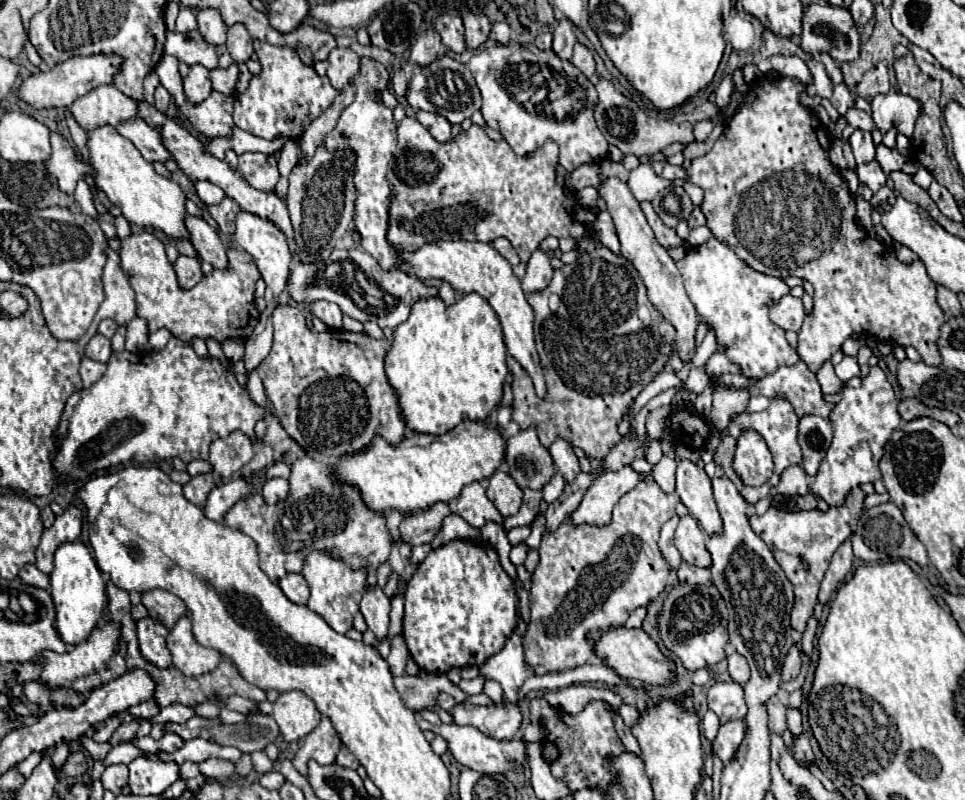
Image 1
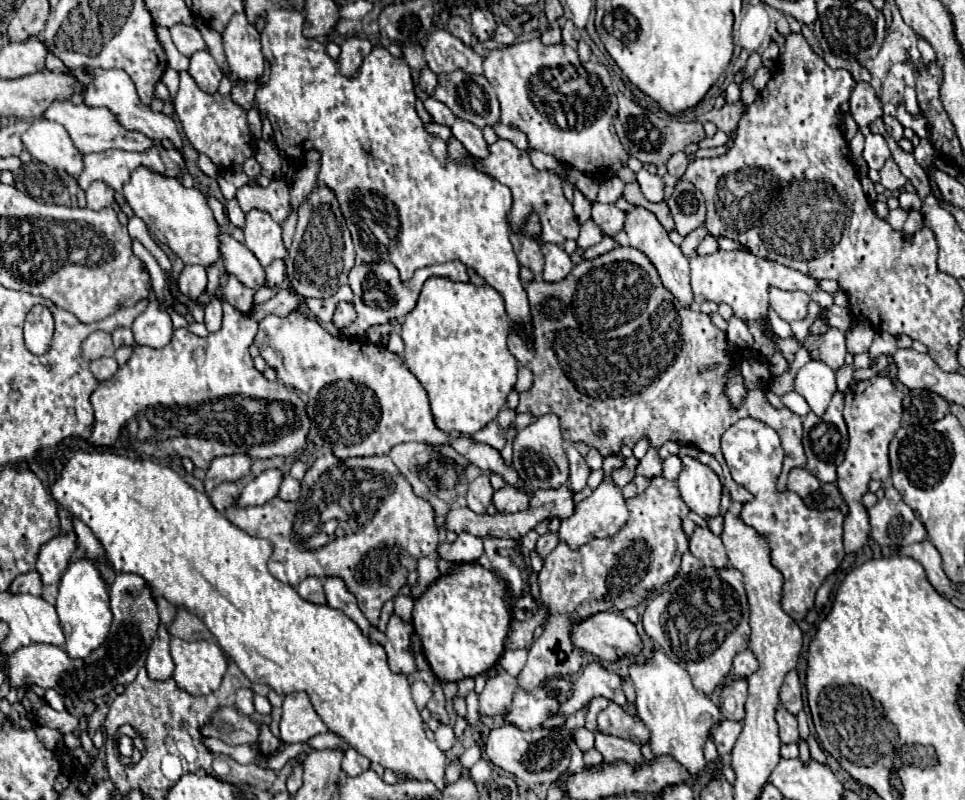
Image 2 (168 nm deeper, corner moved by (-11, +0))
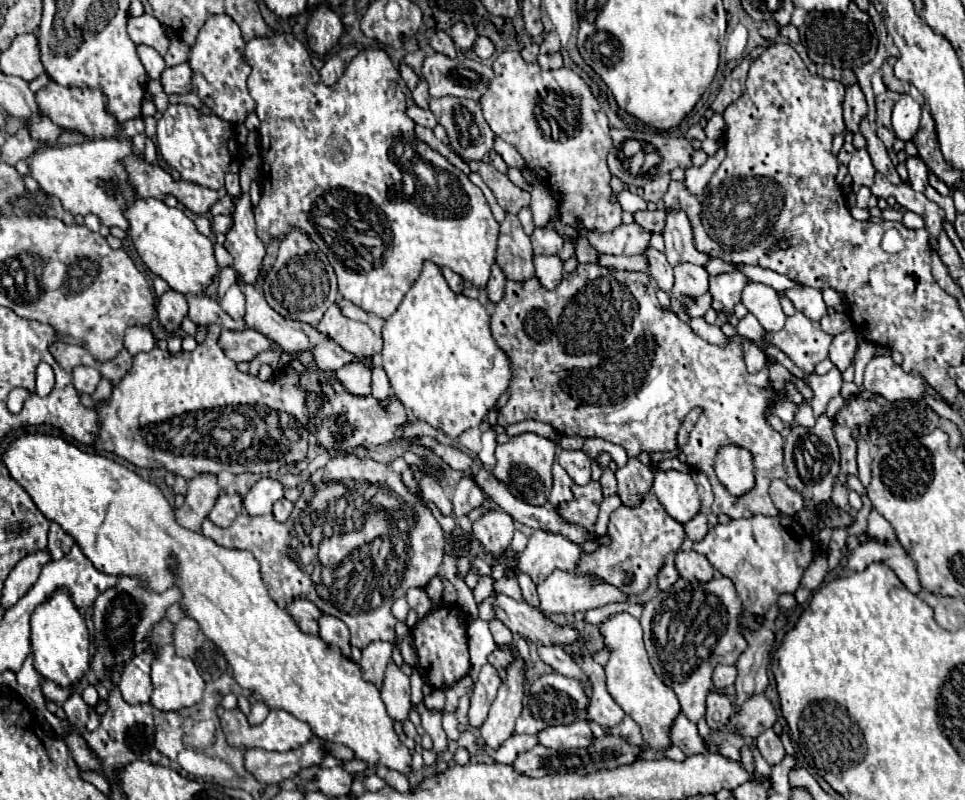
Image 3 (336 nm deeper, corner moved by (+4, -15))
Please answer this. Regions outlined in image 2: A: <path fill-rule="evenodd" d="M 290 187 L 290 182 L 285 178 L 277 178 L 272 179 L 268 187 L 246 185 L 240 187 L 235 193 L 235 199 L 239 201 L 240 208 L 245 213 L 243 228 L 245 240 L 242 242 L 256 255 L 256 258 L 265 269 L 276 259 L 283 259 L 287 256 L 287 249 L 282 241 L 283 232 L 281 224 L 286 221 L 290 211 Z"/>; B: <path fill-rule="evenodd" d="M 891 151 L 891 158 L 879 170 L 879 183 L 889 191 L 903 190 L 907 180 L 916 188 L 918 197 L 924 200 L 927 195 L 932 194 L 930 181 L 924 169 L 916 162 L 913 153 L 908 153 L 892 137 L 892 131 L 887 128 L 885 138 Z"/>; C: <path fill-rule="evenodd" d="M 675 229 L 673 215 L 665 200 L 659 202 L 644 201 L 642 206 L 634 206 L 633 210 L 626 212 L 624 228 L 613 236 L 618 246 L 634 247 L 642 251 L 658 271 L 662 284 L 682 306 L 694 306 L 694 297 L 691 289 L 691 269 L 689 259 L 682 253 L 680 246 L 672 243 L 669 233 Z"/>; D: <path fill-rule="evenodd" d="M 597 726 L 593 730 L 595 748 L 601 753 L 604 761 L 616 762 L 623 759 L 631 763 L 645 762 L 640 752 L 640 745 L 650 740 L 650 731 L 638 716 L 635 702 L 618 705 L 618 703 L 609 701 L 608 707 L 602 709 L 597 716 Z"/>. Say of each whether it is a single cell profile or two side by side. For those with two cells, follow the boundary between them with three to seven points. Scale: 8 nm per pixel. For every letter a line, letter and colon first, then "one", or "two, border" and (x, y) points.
A: two, border (245, 214), (254, 207), (259, 208), (267, 212), (280, 224)
B: two, border (892, 158), (899, 169), (907, 179)
C: two, border (640, 206), (649, 210), (668, 233)
D: two, border (598, 727), (604, 732), (631, 740), (639, 746)

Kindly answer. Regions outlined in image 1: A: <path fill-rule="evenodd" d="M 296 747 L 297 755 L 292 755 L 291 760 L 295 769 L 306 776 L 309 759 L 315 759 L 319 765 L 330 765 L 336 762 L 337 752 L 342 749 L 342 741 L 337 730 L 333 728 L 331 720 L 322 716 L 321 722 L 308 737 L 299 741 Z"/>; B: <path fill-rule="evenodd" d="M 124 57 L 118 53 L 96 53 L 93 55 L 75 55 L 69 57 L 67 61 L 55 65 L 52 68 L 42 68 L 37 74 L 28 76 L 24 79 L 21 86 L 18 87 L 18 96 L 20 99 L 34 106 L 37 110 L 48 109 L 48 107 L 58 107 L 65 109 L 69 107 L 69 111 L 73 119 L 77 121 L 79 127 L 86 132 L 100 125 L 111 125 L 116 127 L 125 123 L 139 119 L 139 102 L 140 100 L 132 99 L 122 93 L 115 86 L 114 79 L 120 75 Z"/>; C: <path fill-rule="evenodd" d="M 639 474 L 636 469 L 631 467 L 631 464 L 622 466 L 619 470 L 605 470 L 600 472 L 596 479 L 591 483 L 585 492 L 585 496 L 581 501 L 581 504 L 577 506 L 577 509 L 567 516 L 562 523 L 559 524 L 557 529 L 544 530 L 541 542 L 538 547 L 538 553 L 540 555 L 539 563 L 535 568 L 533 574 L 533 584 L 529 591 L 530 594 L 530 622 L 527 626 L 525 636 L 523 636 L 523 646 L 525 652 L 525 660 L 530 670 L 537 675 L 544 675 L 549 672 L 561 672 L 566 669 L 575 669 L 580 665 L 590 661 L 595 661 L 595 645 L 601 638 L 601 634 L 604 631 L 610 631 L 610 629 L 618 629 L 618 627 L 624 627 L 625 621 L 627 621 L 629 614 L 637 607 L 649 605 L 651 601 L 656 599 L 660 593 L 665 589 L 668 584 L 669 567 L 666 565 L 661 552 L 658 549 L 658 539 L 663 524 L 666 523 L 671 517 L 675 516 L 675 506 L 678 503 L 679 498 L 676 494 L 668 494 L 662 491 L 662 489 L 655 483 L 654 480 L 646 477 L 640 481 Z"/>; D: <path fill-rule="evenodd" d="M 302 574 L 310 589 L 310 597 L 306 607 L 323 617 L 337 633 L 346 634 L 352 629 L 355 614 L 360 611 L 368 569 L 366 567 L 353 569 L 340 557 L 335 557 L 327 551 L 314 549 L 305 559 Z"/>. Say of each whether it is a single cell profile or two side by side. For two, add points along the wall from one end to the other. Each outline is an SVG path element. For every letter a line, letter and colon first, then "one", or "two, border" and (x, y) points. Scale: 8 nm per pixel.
A: one
B: two, border (114, 84), (99, 85), (79, 96), (68, 106)
C: two, border (640, 481), (614, 505), (610, 520), (606, 524), (575, 524), (570, 516)
D: one

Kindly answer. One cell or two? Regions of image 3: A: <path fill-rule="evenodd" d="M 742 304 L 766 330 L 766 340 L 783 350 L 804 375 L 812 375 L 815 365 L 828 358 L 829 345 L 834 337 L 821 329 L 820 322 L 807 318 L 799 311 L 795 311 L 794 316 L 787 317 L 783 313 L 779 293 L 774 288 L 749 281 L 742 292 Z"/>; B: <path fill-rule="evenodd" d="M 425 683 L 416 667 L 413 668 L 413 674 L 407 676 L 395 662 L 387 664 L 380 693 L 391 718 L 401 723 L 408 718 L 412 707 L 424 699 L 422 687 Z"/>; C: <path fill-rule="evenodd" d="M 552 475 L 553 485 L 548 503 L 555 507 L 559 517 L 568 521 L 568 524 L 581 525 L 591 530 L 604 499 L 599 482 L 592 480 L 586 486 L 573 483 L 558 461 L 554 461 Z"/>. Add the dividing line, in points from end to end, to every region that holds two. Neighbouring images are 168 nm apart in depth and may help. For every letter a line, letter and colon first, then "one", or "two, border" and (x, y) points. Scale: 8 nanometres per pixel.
A: two, border (788, 317), (781, 329), (766, 332)
B: two, border (410, 676), (408, 679), (410, 687), (409, 700), (412, 706)
C: two, border (573, 483), (571, 486), (572, 497), (555, 507)

